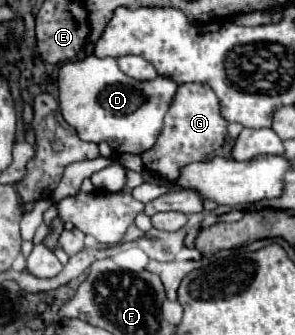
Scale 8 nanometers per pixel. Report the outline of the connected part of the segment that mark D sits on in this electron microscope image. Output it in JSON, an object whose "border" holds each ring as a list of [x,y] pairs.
{"border":[[[90,55],[90,57],[84,57],[82,61],[64,63],[58,73],[58,99],[60,99],[60,111],[62,111],[64,121],[76,129],[76,133],[82,141],[92,141],[92,143],[104,141],[118,155],[144,153],[156,143],[156,139],[162,131],[164,115],[166,115],[176,91],[178,91],[178,83],[172,77],[158,75],[152,81],[136,81],[136,79],[124,75],[118,69],[116,59],[112,59],[112,57],[100,59],[96,55]]]}

